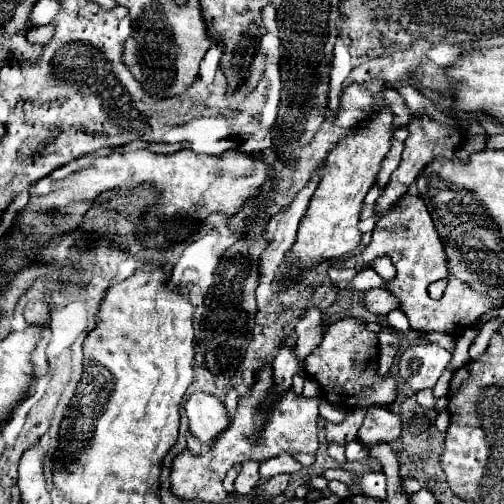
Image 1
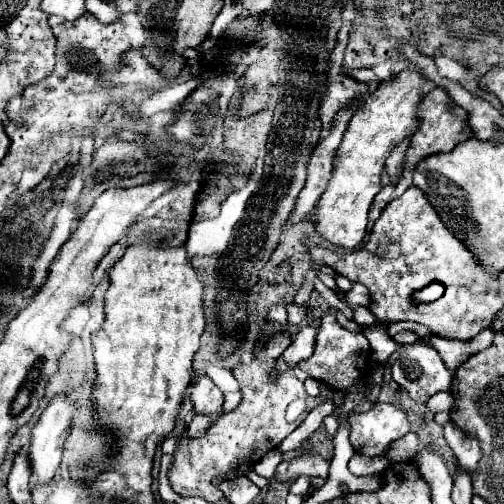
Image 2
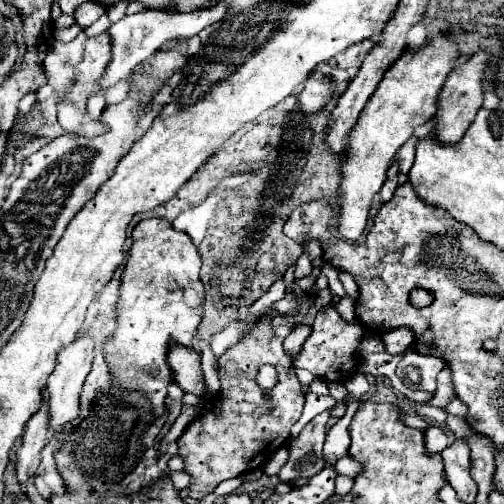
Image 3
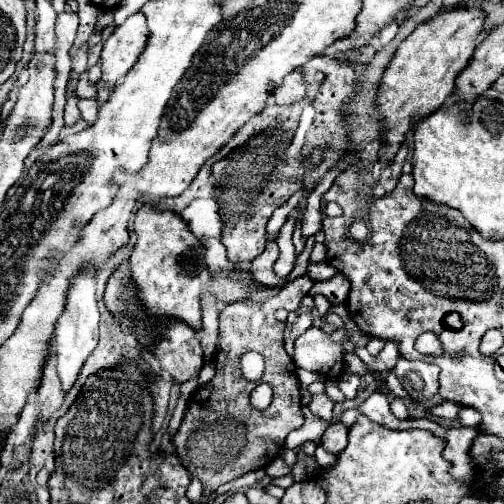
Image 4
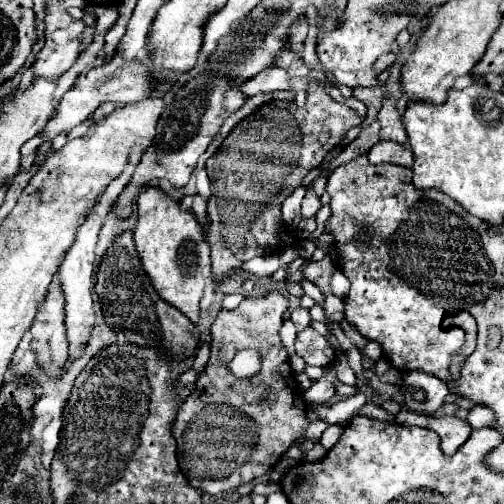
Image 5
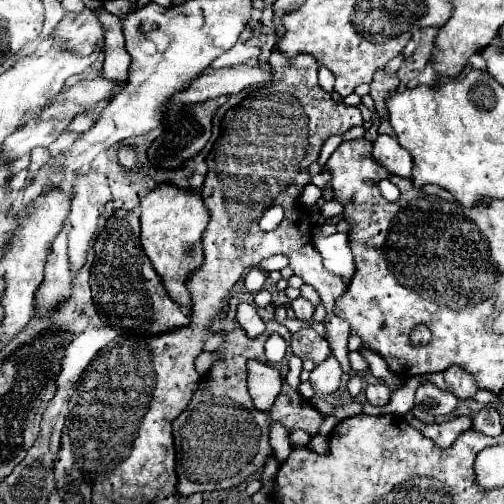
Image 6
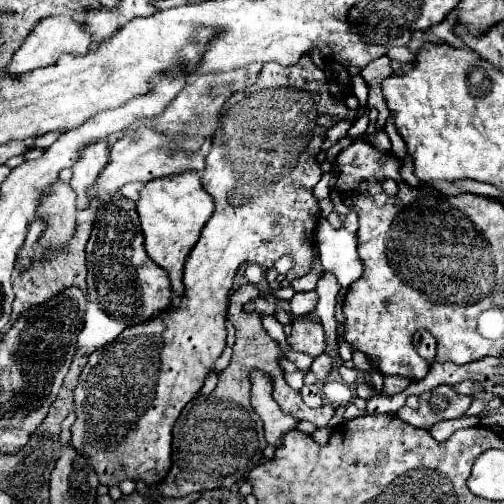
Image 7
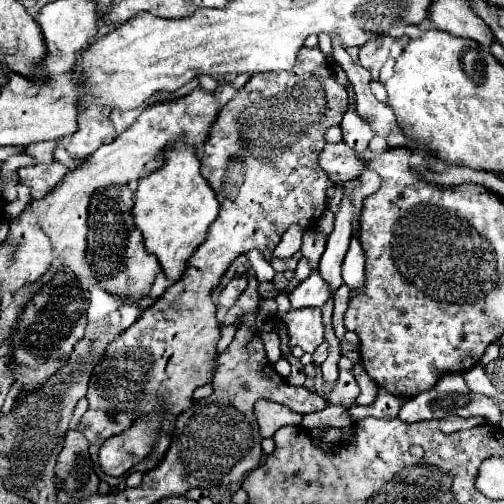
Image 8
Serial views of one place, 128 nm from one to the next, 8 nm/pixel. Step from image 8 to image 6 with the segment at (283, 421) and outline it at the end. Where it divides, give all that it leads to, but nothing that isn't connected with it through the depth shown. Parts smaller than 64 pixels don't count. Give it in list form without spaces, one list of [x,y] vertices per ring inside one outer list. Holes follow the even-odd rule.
[[[256,360],[247,362],[247,388],[254,406],[268,412],[280,392],[283,380],[279,372],[269,365]],[[280,422],[270,424],[270,446],[280,462],[284,462],[288,458],[292,444],[290,444],[290,432],[286,430],[284,424],[280,424]]]

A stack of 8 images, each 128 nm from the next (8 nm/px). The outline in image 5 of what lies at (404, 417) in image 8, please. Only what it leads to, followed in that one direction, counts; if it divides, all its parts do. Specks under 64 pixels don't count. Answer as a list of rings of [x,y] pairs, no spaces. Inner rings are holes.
[[[406,372],[402,378],[406,386],[404,402],[410,410],[420,414],[434,414],[444,406],[448,386],[444,380],[426,372]]]

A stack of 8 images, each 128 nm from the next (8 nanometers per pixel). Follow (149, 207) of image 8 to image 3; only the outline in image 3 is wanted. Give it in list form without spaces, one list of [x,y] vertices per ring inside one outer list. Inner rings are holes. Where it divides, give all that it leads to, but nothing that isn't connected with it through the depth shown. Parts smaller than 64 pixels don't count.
[[[164,218],[140,220],[132,230],[134,244],[128,252],[126,268],[122,272],[120,298],[118,298],[118,328],[104,344],[104,356],[114,376],[114,384],[118,388],[138,388],[142,390],[152,406],[154,414],[160,416],[164,412],[166,388],[172,382],[172,372],[166,364],[166,352],[172,342],[192,346],[198,324],[202,320],[202,304],[204,304],[204,286],[200,282],[200,254],[192,244],[186,232],[178,232]]]

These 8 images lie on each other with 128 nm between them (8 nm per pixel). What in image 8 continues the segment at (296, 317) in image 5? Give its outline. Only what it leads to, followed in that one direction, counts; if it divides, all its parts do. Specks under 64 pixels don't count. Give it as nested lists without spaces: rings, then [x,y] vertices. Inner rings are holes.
[[[314,270],[288,296],[294,308],[308,308],[308,306],[322,306],[330,298],[330,292],[332,290],[328,282],[320,276],[318,270]]]

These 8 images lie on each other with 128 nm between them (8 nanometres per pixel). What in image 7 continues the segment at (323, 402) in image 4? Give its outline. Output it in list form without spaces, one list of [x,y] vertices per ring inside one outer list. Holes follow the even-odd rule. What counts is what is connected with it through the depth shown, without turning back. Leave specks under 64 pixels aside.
[[[328,354],[316,356],[314,362],[312,362],[312,366],[310,366],[310,370],[316,374],[318,380],[326,380],[326,376],[328,376],[330,370],[332,370],[332,366],[330,366],[330,356],[328,356]]]

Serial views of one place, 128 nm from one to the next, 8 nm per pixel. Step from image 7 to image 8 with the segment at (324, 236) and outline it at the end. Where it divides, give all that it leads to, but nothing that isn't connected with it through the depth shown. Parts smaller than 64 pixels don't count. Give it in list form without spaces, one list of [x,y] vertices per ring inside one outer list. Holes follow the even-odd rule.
[[[352,238],[348,254],[342,264],[342,278],[344,278],[344,284],[350,288],[350,292],[358,294],[364,288],[364,280],[366,280],[364,264],[366,264],[366,258],[364,258],[360,240]]]

